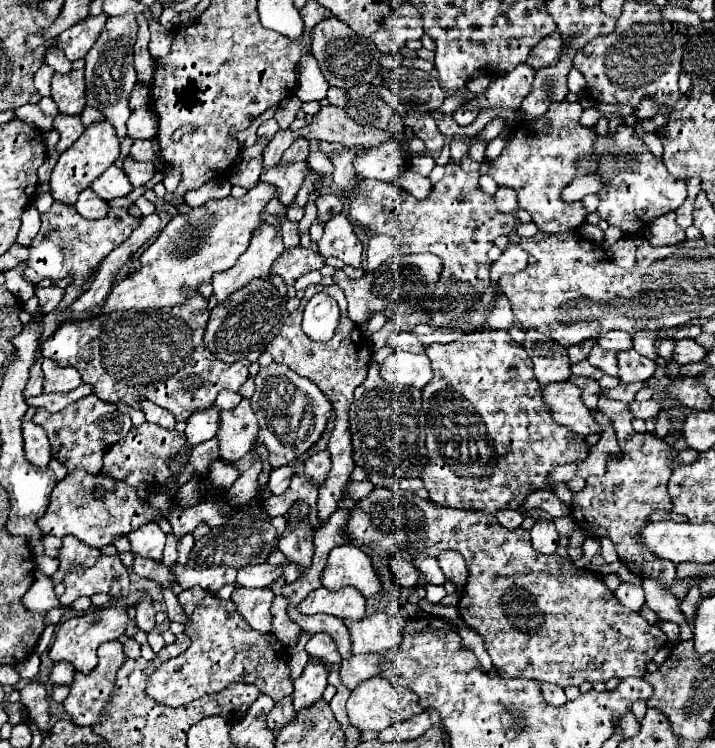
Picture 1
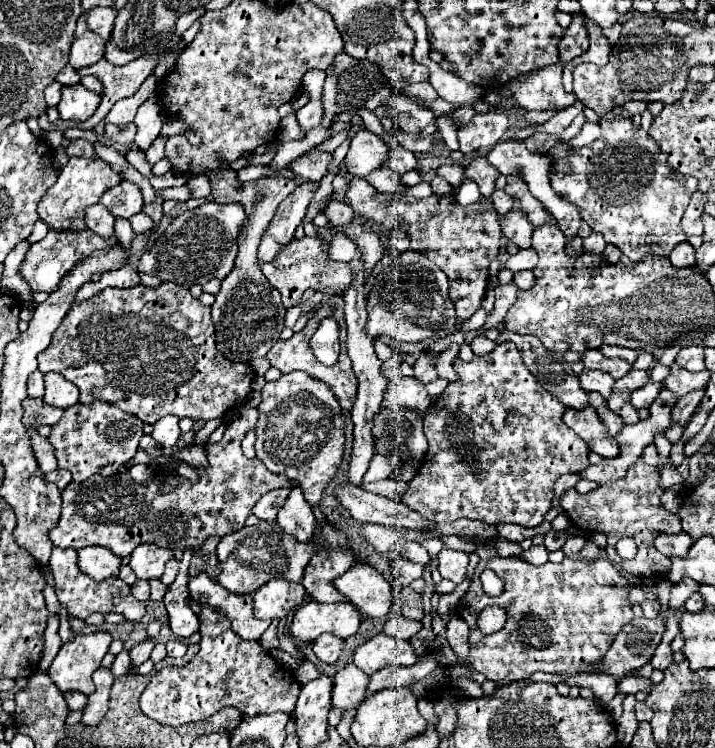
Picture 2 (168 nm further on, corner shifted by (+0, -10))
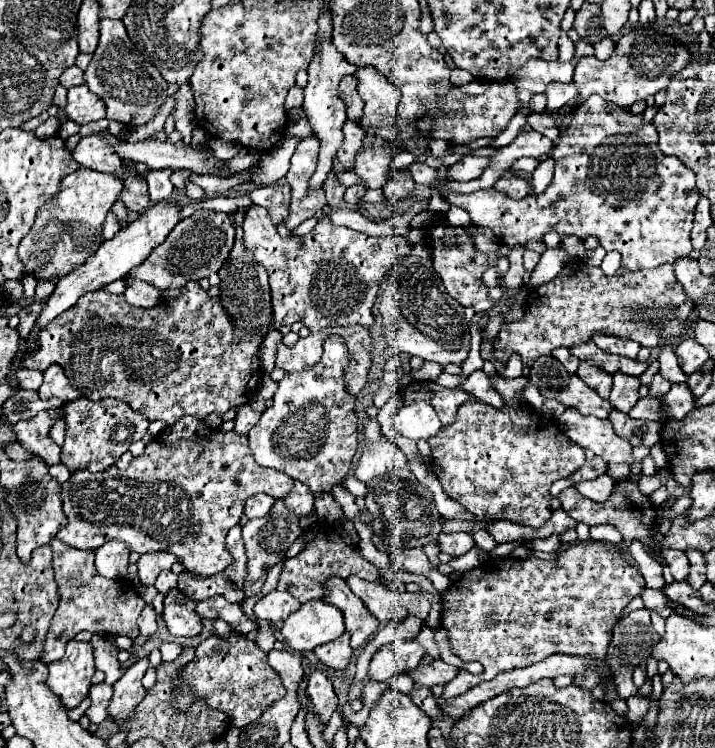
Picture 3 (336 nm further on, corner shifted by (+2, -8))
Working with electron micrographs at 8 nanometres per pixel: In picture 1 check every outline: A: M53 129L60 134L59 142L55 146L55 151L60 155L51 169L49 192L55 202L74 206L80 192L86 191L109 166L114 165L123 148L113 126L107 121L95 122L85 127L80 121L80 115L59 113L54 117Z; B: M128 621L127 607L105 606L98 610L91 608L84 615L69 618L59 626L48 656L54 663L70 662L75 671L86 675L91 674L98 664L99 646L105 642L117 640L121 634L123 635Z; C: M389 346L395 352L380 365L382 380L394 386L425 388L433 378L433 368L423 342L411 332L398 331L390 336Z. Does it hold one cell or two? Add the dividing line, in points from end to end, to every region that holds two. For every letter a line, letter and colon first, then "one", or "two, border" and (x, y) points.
A: two, border (85, 127), (82, 133), (60, 154)
B: one
C: two, border (395, 350), (403, 349), (415, 353), (424, 353)

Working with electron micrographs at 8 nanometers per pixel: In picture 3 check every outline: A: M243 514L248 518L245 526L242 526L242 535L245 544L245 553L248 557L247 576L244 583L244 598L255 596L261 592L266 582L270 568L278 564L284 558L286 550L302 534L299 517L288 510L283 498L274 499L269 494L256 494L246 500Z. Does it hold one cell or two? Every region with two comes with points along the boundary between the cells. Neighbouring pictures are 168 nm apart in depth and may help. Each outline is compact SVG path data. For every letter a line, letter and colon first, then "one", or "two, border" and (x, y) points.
A: two, border (275, 499), (268, 514), (250, 519)

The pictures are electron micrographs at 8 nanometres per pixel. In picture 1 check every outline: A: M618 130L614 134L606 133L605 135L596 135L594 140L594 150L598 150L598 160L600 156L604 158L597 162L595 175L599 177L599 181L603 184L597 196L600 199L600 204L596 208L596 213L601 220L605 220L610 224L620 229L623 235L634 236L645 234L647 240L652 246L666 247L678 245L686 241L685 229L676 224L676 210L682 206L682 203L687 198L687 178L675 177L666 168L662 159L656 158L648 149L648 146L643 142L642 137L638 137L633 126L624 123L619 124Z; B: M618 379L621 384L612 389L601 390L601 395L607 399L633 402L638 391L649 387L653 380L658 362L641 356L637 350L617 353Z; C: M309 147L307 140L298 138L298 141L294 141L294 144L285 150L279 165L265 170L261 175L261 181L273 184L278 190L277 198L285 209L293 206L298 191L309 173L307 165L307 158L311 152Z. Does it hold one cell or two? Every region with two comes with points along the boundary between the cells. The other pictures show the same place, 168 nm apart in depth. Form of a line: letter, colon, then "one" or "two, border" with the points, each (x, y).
A: two, border (674, 213), (672, 211), (656, 217), (649, 224), (646, 234)
B: two, border (649, 382), (640, 380), (637, 382), (621, 383)
C: two, border (306, 161), (300, 160), (294, 163), (279, 165)

